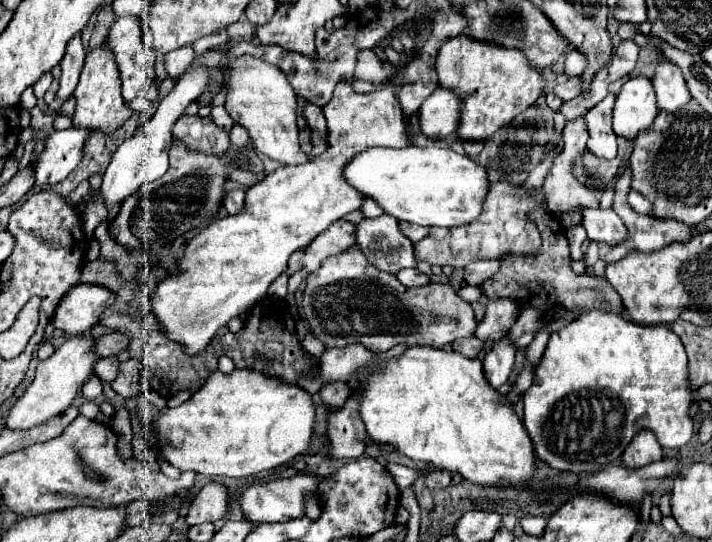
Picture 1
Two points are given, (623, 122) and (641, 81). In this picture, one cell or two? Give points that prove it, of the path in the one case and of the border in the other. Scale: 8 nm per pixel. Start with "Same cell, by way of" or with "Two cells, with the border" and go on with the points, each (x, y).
Same cell, by way of (625, 110), (638, 99)

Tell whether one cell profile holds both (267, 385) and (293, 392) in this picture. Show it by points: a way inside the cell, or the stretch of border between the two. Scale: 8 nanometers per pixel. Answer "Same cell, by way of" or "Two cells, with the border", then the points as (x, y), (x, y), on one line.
Same cell, by way of (278, 396)

